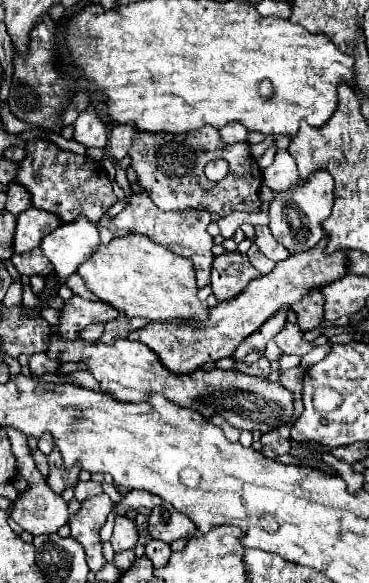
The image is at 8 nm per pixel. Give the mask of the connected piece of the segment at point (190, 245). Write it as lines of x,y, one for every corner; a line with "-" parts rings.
129,197
127,207
113,219
113,223
119,229
131,229
135,233
143,233
147,237
151,237
153,243
159,243
167,249
171,249
177,255
189,257
195,265
195,273
197,273
197,285
205,287
211,281
211,263
213,263
213,255
211,255
211,247
213,247
213,237
207,233
207,225
211,223
211,215
207,211
195,211
195,209
185,209
185,211
161,211
155,207
155,203
147,197

